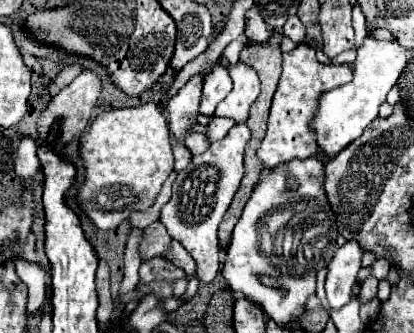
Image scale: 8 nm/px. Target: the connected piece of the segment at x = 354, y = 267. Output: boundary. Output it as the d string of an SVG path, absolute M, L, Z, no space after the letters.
M350 241L336 249L326 275L326 295L332 309L340 309L350 301L352 287L356 285L356 277L362 267L362 255L362 247Z

